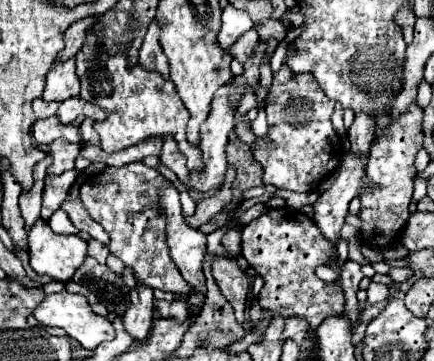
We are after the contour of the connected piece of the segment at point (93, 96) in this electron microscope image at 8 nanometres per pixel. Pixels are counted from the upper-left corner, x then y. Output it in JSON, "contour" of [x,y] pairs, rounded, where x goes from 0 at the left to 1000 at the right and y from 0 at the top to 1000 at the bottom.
{"contour":[[[214,86],[200,91],[196,130],[177,147],[177,208],[187,224],[187,274],[219,285],[247,307],[247,330],[219,341],[237,418],[265,424],[306,407],[343,380],[399,374],[412,418],[431,435],[431,468],[468,468],[463,407],[435,396],[426,374],[435,307],[426,302],[394,224],[380,224],[366,202],[334,197],[325,180],[297,191],[293,158],[283,147],[260,158],[247,152],[228,125],[219,125]]]}

